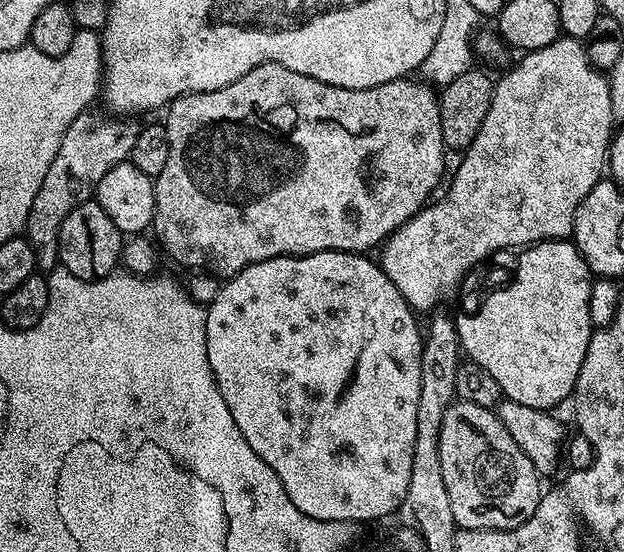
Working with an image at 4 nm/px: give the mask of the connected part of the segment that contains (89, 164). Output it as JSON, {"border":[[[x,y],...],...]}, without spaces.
{"border":[[[80,114],[72,125],[68,125],[68,133],[64,133],[64,141],[60,141],[60,149],[56,149],[56,157],[52,157],[52,165],[48,165],[40,193],[36,193],[36,201],[32,201],[32,209],[28,213],[24,235],[30,240],[38,267],[42,269],[53,268],[58,263],[58,234],[60,225],[64,225],[64,217],[72,213],[78,202],[91,202],[104,173],[127,162],[132,145],[136,145],[140,127],[130,120],[133,118],[90,114]]]}

